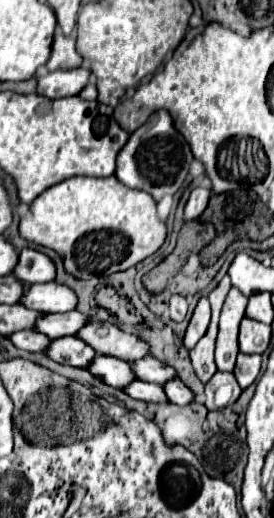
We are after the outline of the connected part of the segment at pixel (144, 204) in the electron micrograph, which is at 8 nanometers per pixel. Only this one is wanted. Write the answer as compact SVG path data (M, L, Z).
M73 176L71 180L63 180L63 184L49 188L49 192L43 192L43 196L37 196L37 200L33 200L29 212L21 218L19 234L33 244L41 244L59 252L65 260L65 270L75 278L91 280L95 276L109 276L137 266L147 256L155 254L167 238L167 224L159 218L157 202L149 192L127 188L115 176Z

